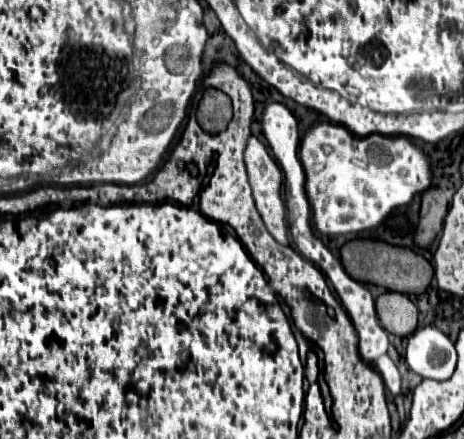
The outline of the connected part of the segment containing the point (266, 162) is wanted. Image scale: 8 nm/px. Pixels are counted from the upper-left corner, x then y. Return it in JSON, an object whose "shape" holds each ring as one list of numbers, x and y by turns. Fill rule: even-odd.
{"shape":[[250,136,246,150,244,150,244,164,246,164,246,172,248,172,248,182,252,186,252,196,254,196,254,204,268,228,268,232,280,242,280,244,288,244,288,224,286,224,286,208,284,202,280,198,280,188,282,188,282,172,276,166,276,162,272,160,272,156,268,154,266,146]]}

